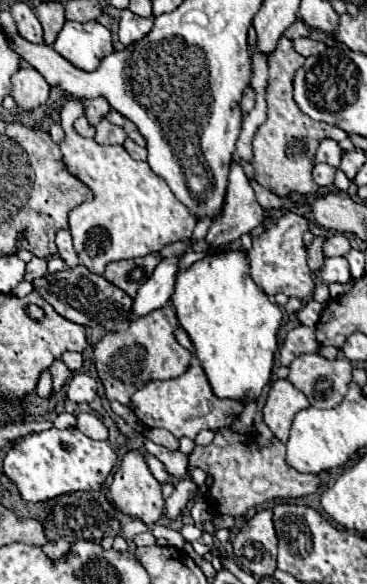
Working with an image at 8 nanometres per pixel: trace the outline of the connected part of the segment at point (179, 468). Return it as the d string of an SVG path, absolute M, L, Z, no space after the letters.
M145 439L145 451L147 451L147 453L151 453L151 455L155 455L155 457L165 465L167 473L171 473L173 477L181 479L181 477L185 477L185 475L187 475L189 465L187 465L187 455L185 455L185 453L169 451L167 447L157 445L157 443L149 441L149 439Z

